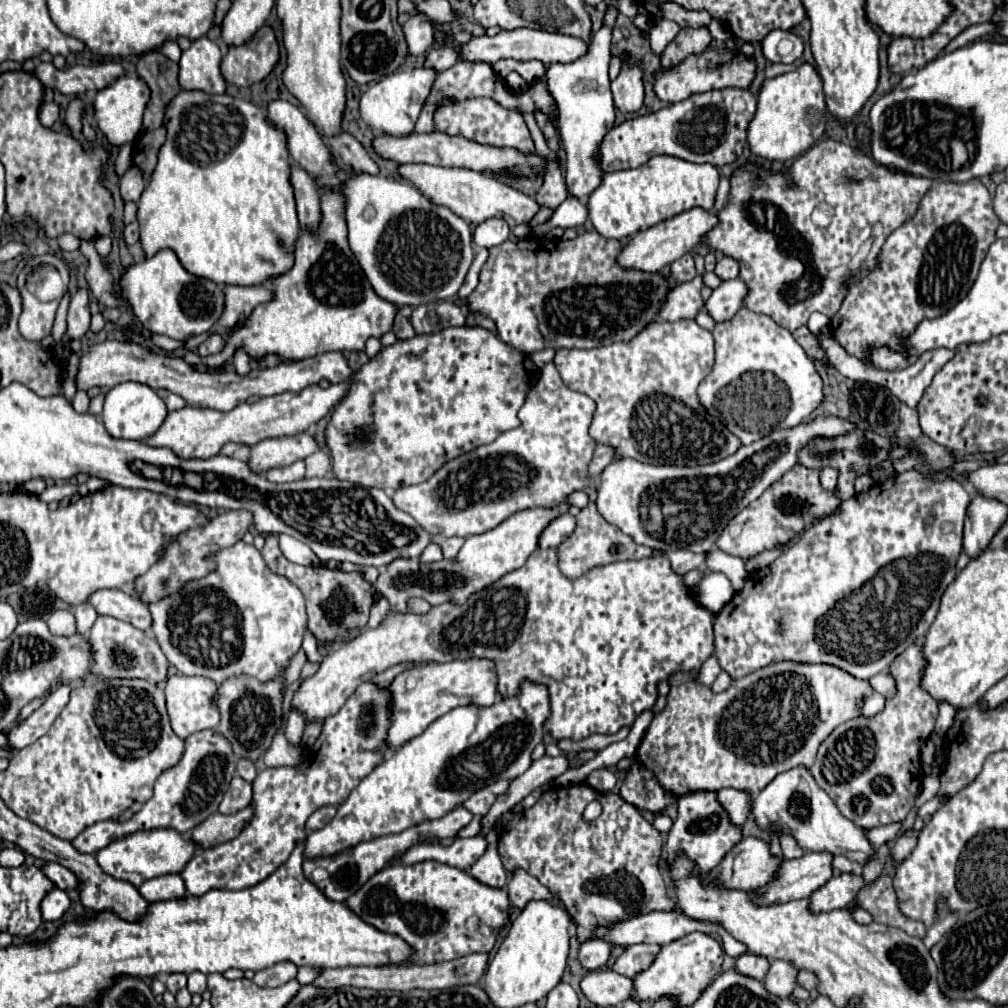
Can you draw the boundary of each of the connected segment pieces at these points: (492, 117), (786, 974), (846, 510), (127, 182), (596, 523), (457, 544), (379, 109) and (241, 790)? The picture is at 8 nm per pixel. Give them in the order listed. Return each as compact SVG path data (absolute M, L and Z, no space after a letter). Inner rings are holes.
M472 99L460 103L442 103L436 111L436 131L444 131L448 135L460 135L472 139L476 143L496 145L496 147L514 147L522 153L532 153L534 143L528 133L528 127L520 113L512 113L508 109L500 109L492 99Z
M776 959L770 963L770 971L766 975L766 989L770 993L776 993L778 997L790 997L792 989L798 985L796 977L798 969L792 963Z
M904 471L898 475L892 475L884 481L878 481L876 485L872 485L866 493L858 493L848 501L842 501L840 507L836 509L836 513L820 519L818 523L812 525L812 529L808 529L800 541L796 545L792 545L788 551L784 551L772 565L752 573L748 577L746 587L740 591L740 599L732 597L732 601L716 615L714 621L714 649L716 649L716 657L720 661L720 667L732 677L744 677L748 673L754 673L756 669L762 669L764 665L770 665L772 661L782 661L782 659L790 659L790 661L800 661L800 663L820 663L820 661L828 661L832 665L840 665L840 669L848 669L848 673L852 673L854 677L860 679L870 679L872 675L884 671L886 667L892 665L892 661L904 651L908 649L908 645L912 645L912 641L916 641L918 637L926 635L930 629L930 621L934 621L938 607L940 607L940 597L944 593L944 589L954 581L956 573L956 559L962 553L962 527L964 527L964 517L966 517L966 509L970 505L970 495L968 491L952 477L944 475L944 473L932 473L930 479L916 471ZM782 625L782 631L778 631L776 627Z
M134 165L128 167L128 171L120 177L120 193L124 201L138 201L144 187L146 187L146 181L142 177L142 171Z
M590 501L584 509L580 509L580 513L576 515L576 529L556 547L556 555L558 555L558 567L560 571L568 577L568 579L578 579L580 575L584 575L586 571L590 571L592 567L600 567L600 565L608 565L614 561L624 561L624 559L644 559L650 557L654 549L646 547L646 545L638 545L630 535L622 533L616 525L608 523L598 511L596 505Z
M462 537L442 539L442 541L440 541L440 547L442 547L442 551L444 551L444 557L446 557L446 559L456 557L456 553L458 553L458 551L460 551L460 547L462 547L462 543L464 543L464 539L462 539Z
M416 67L412 71L398 71L382 81L374 83L360 99L360 117L376 131L388 133L392 137L406 137L414 131L416 119L424 107L424 101L432 89L432 81L436 79L434 69Z
M234 777L232 783L230 783L230 789L228 793L224 795L218 811L224 813L224 815L230 815L230 813L236 813L240 809L244 809L244 805L248 805L248 801L252 799L252 785L248 781L244 781L242 777Z

